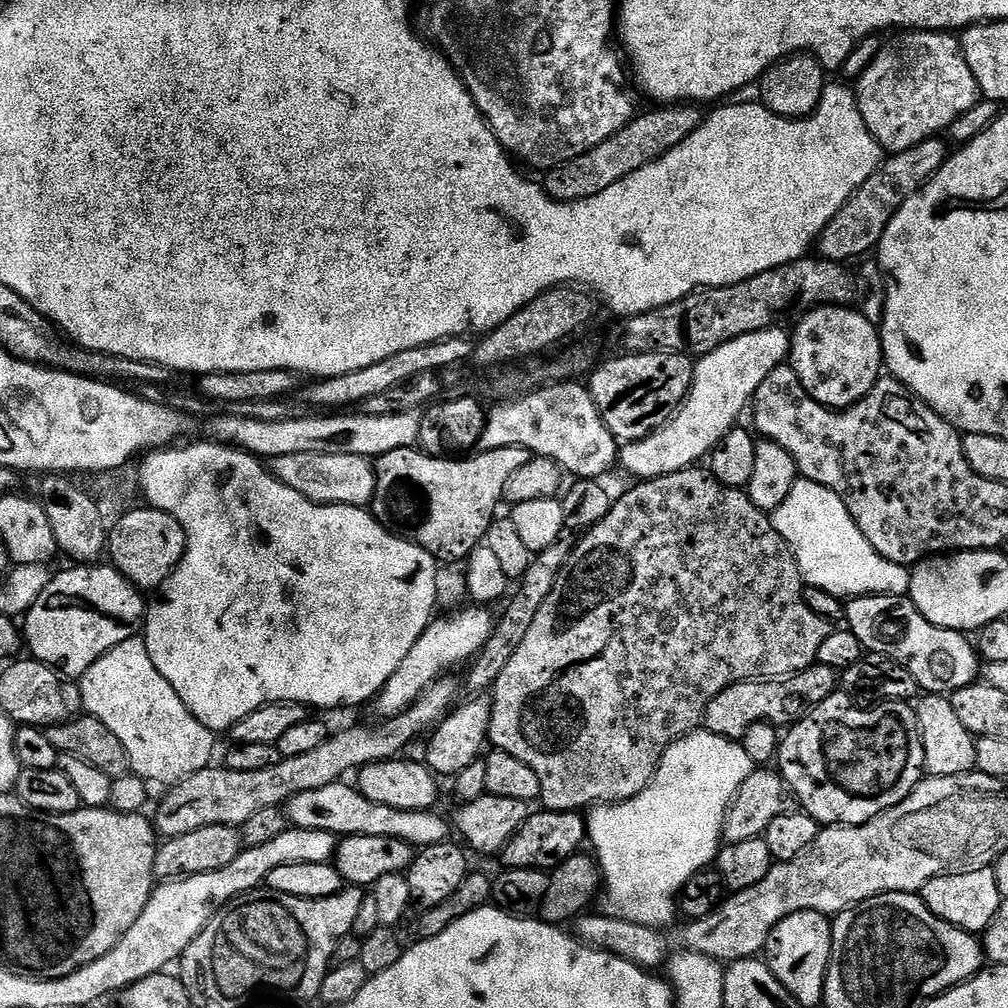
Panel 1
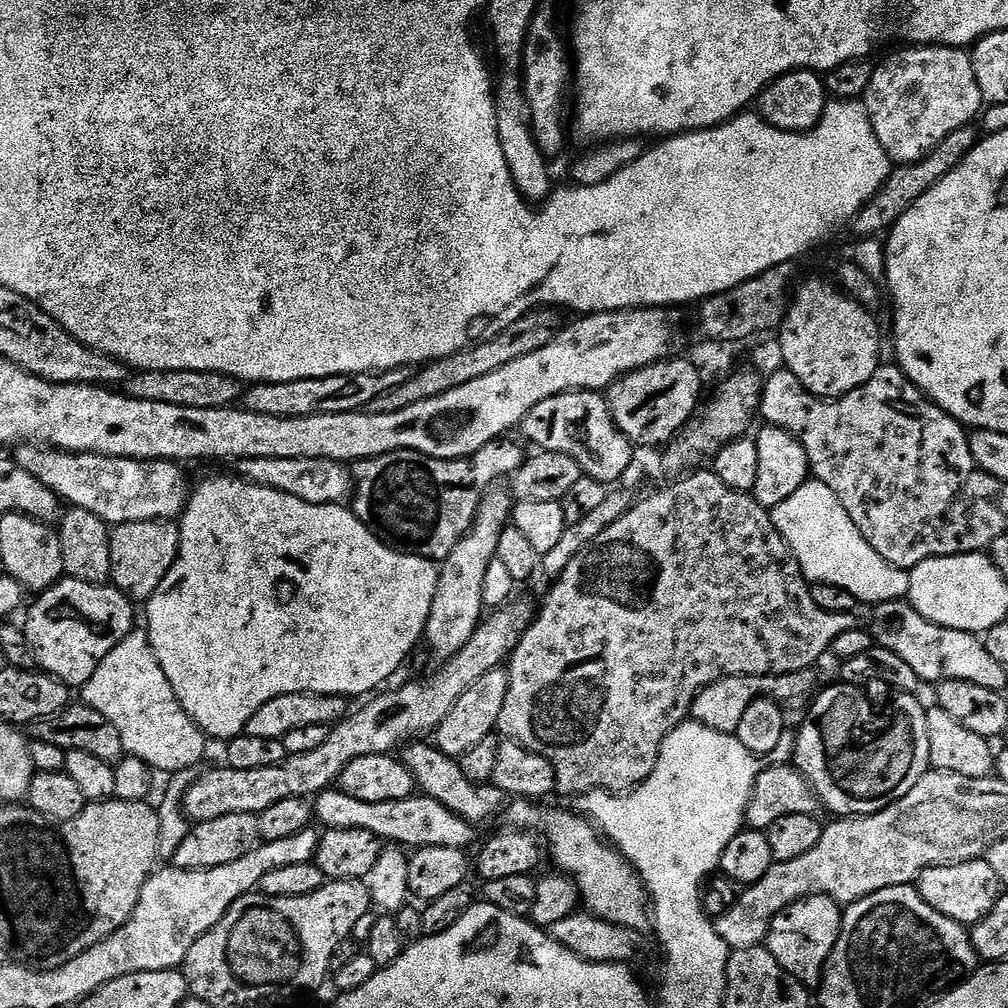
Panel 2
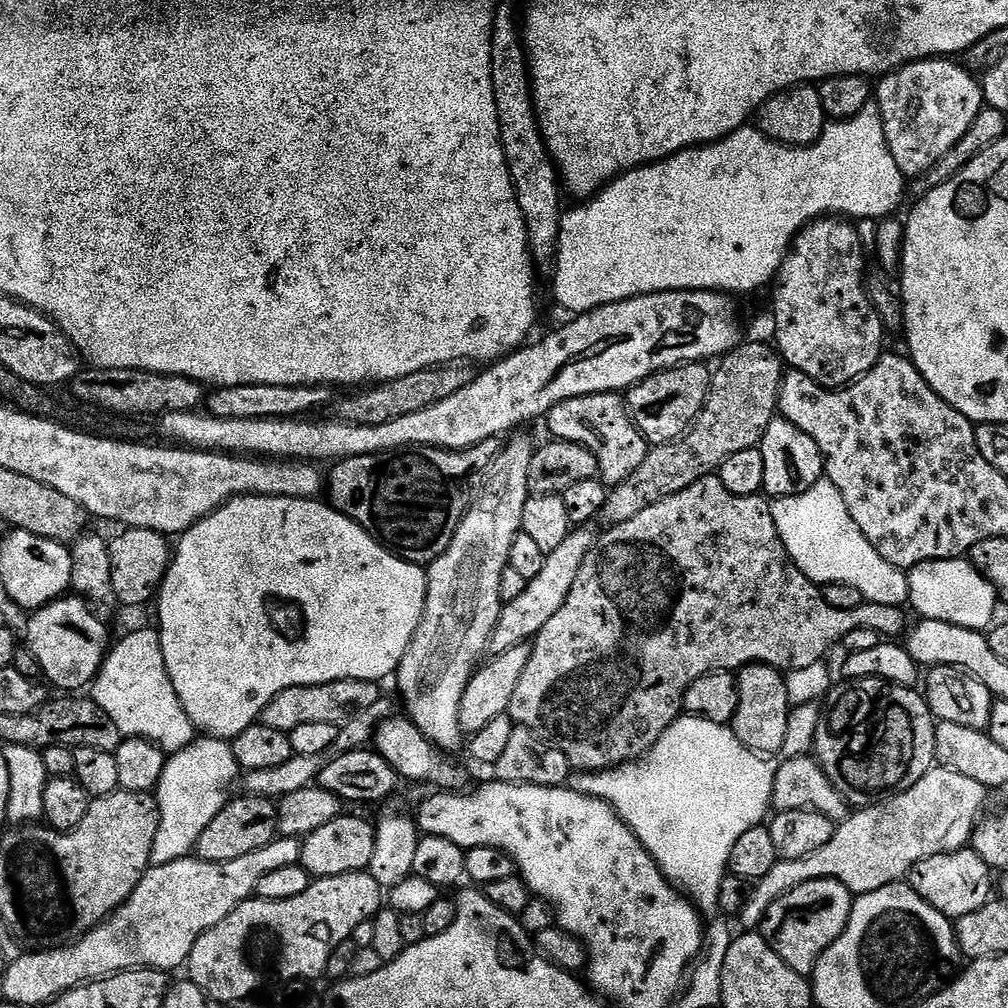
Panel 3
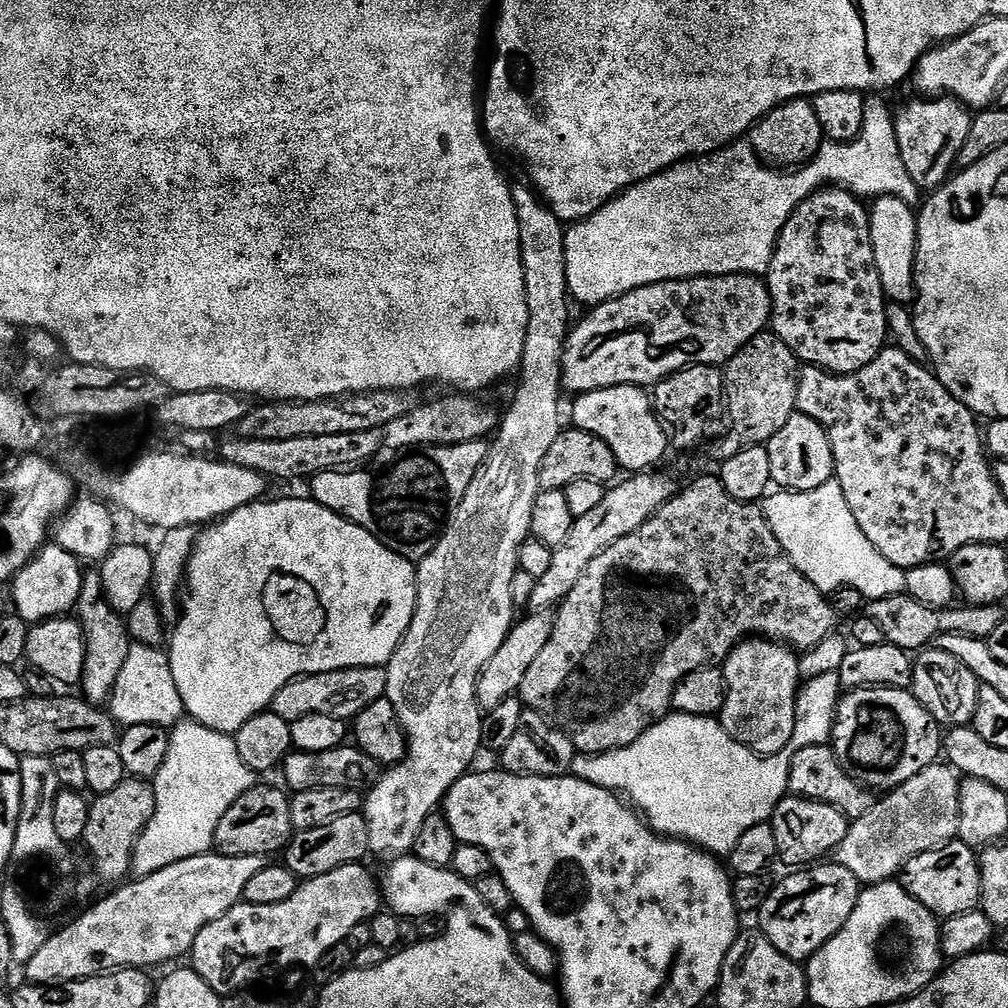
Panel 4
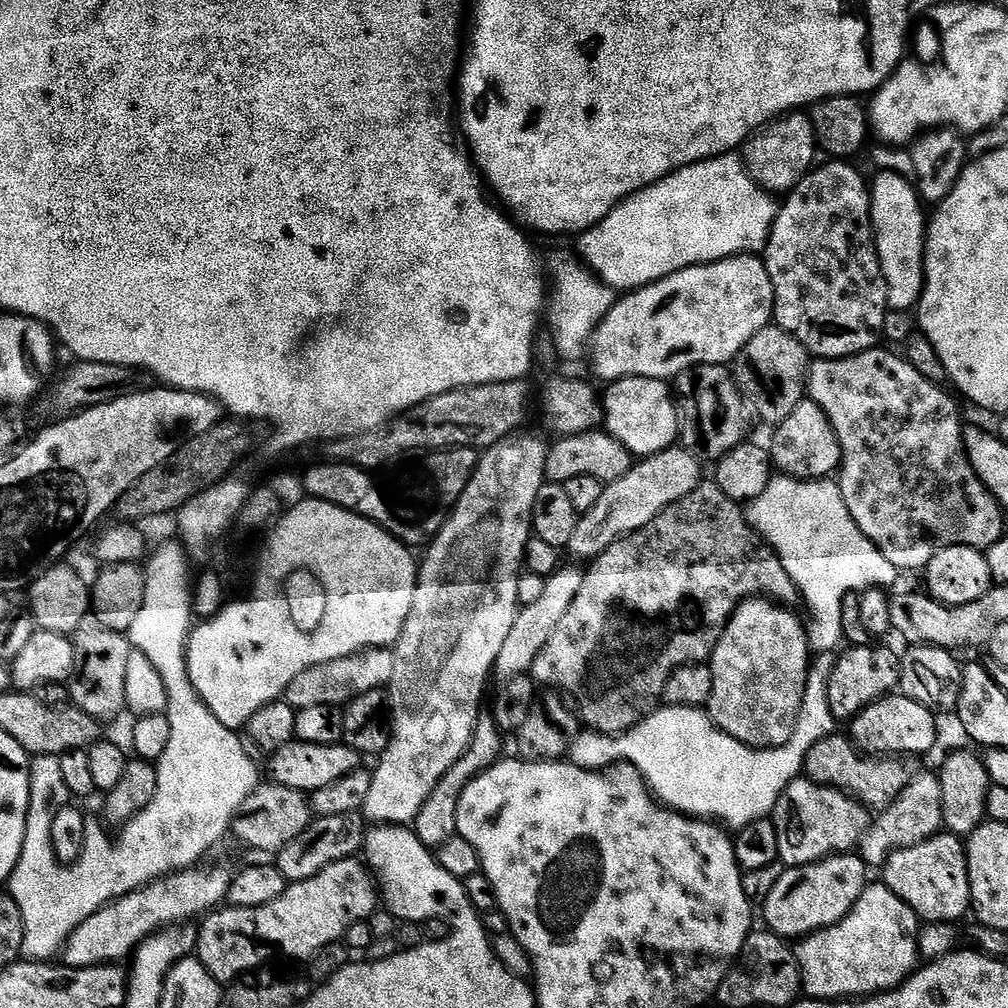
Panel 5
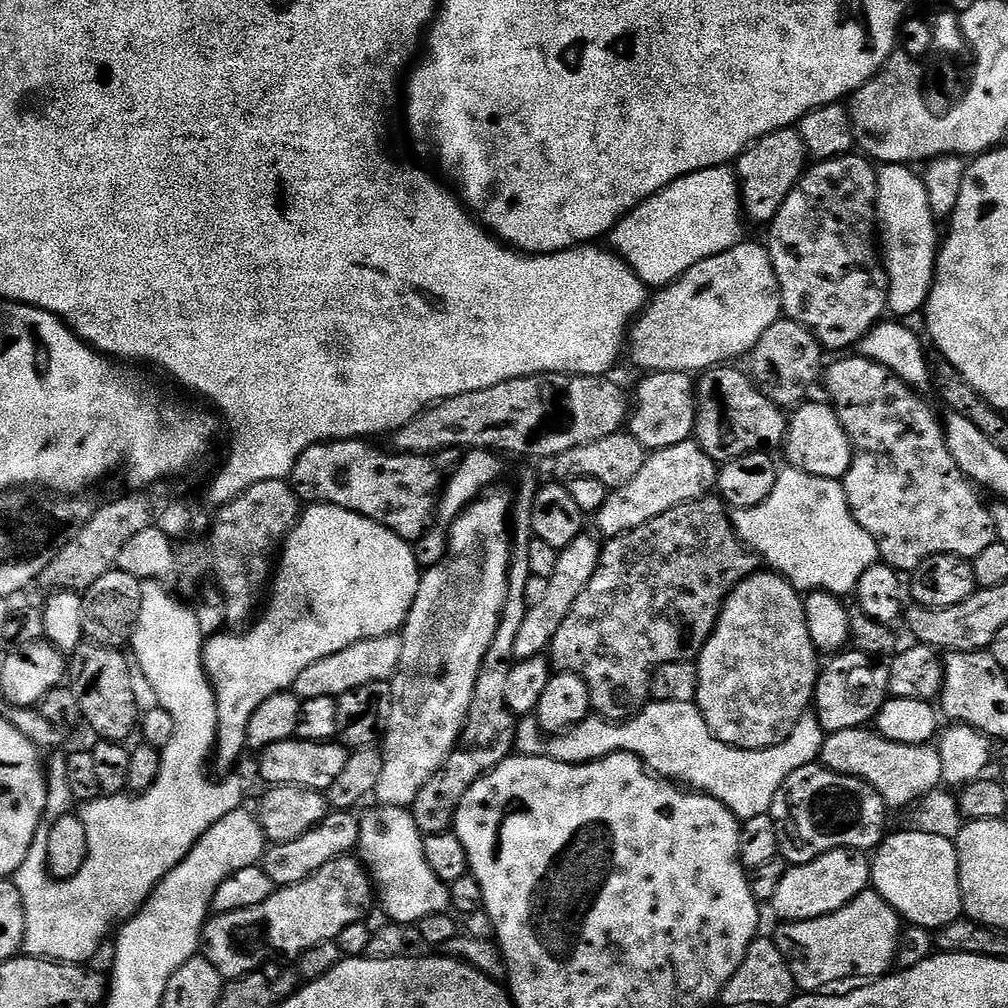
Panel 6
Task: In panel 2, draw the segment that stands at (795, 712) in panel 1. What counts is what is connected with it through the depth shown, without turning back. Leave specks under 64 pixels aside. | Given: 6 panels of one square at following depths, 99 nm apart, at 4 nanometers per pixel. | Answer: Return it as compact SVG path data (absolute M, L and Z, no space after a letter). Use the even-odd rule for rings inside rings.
M807 668L781 676L727 676L698 693L692 703L691 719L710 730L718 730L731 736L738 730L738 722L742 722L742 714L746 714L748 707L758 698L774 700L781 706L788 706L791 700L807 701L815 697L818 692L816 674L816 668Z

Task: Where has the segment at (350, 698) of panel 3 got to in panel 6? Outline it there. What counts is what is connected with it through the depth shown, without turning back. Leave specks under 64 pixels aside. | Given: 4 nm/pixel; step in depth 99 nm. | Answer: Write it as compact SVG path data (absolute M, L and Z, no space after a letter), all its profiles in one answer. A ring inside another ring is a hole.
M379 636L366 638L362 642L354 642L354 646L346 646L346 650L338 650L338 654L330 654L330 658L318 658L318 662L310 662L302 674L298 674L294 691L301 701L310 698L339 698L350 690L358 690L358 686L366 686L369 682L391 681L398 670L398 662L402 658L402 642L400 636Z

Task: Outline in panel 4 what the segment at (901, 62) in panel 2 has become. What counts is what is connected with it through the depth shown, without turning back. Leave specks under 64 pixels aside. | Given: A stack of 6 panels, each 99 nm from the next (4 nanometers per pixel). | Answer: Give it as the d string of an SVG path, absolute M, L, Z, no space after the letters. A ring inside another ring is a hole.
M951 95L939 98L915 98L894 112L896 141L906 166L906 174L922 190L935 190L943 186L953 175L956 159L966 146L970 134L973 113L968 105L961 104Z

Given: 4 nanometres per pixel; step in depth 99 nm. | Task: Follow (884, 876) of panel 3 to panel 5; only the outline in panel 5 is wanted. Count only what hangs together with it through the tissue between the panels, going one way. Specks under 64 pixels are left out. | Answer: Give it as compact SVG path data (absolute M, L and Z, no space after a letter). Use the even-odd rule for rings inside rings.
M917 775L906 790L884 812L879 813L871 821L864 839L858 845L859 855L869 866L883 866L892 853L906 846L914 846L918 842L928 840L944 828L944 807L942 806L942 790L939 775Z

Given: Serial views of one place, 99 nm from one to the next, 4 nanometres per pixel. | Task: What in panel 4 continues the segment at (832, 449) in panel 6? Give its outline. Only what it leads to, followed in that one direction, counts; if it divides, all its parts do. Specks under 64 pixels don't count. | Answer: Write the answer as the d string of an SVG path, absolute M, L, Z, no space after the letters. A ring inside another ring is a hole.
M793 412L786 426L782 426L782 430L768 440L766 447L770 454L770 478L777 489L786 492L818 490L818 486L833 479L836 467L828 430L806 414Z

